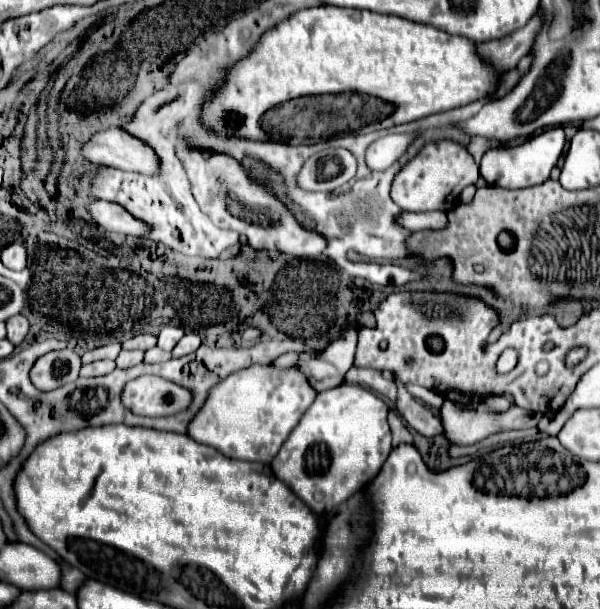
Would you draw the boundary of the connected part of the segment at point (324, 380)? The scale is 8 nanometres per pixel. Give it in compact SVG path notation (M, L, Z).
M347 326L341 332L341 336L333 340L325 350L287 352L279 356L273 364L279 368L299 366L309 378L311 386L315 386L315 390L321 392L321 390L329 390L329 388L343 384L343 378L353 364L355 346L357 346L357 330Z

